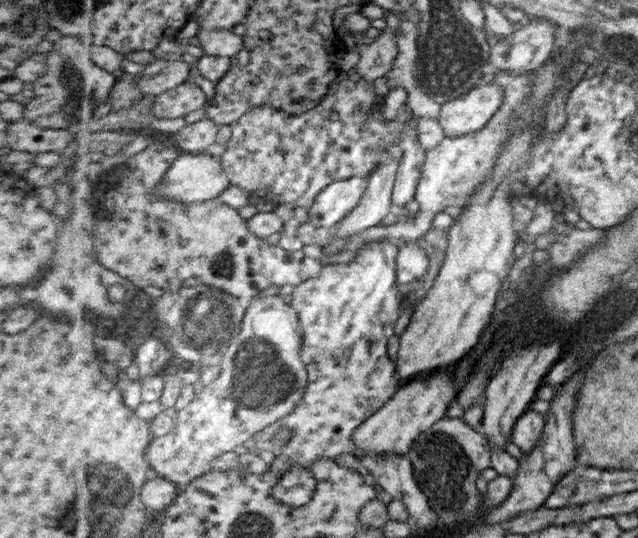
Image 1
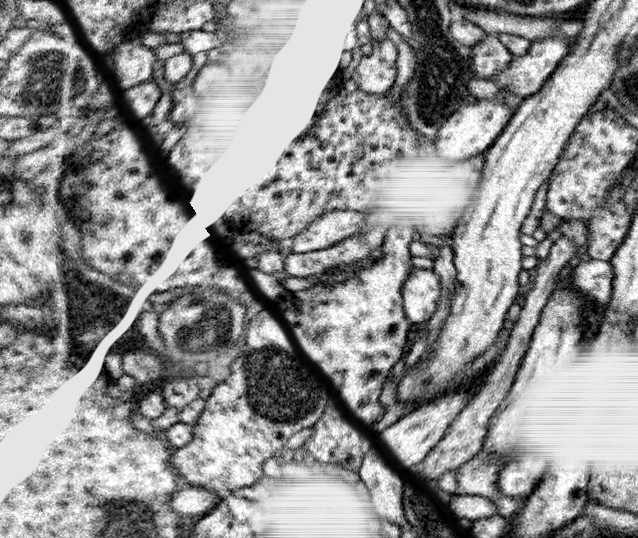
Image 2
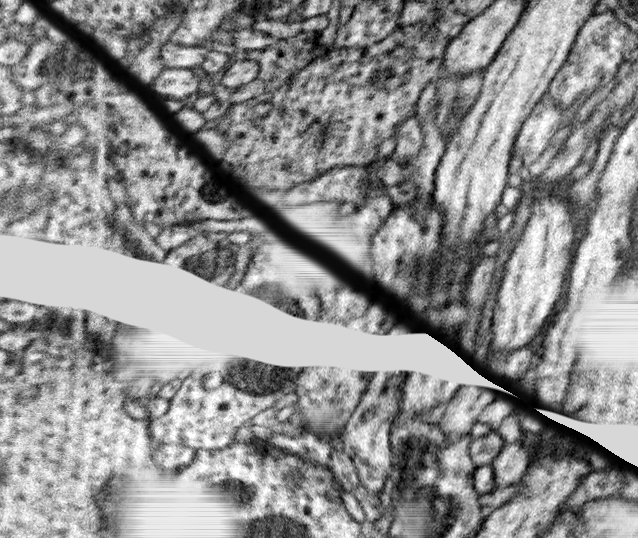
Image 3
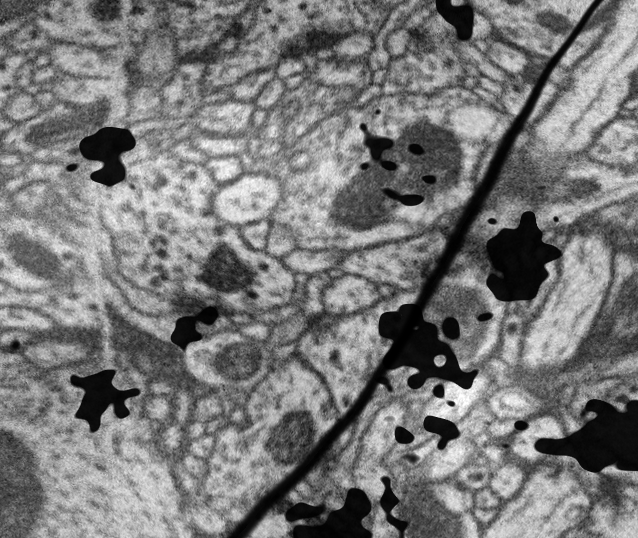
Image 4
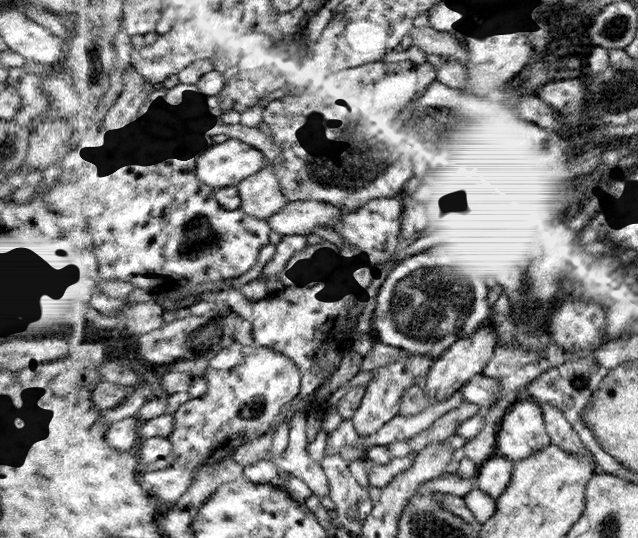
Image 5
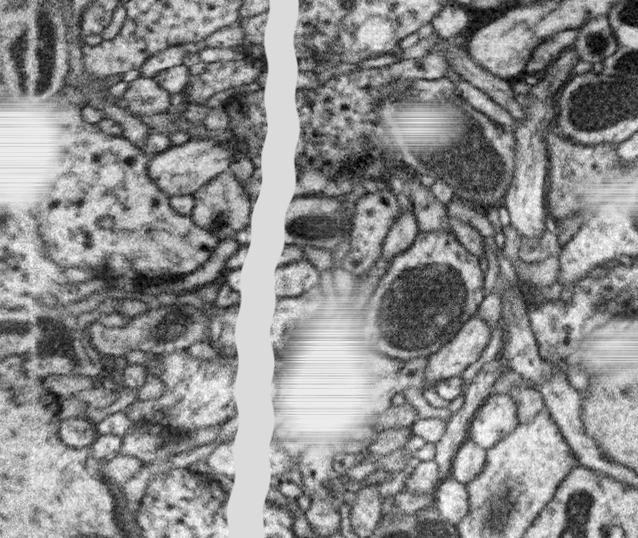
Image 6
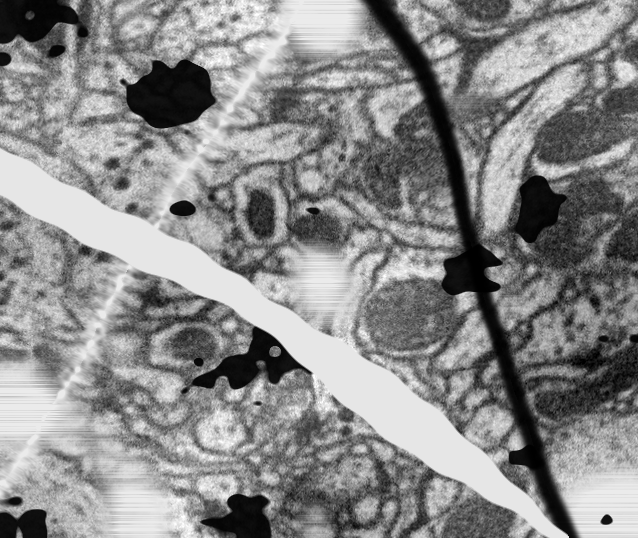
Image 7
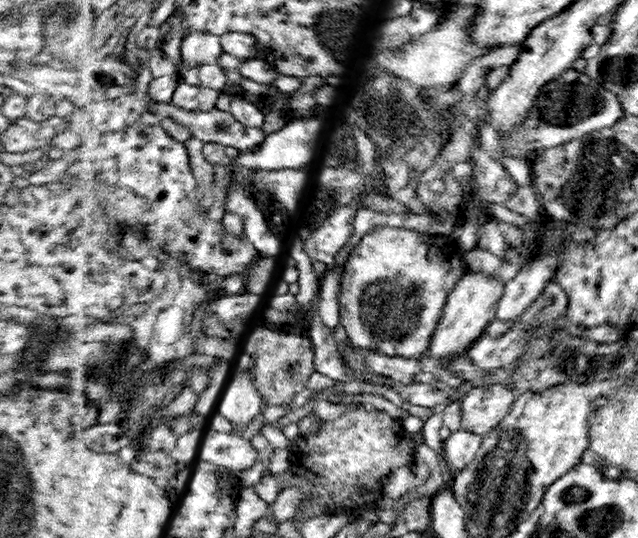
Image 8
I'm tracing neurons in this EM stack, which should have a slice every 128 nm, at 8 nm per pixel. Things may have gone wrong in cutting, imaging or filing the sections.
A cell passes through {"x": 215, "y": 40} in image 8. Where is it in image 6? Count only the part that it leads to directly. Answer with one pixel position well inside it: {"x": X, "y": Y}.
{"x": 172, "y": 57}

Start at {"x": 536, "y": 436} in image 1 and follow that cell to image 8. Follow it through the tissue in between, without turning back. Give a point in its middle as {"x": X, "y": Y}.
{"x": 485, "y": 408}

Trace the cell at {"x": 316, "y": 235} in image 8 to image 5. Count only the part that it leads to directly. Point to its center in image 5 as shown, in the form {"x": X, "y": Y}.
{"x": 374, "y": 232}

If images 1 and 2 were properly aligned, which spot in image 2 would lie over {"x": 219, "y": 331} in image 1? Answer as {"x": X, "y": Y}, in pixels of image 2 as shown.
{"x": 223, "y": 333}

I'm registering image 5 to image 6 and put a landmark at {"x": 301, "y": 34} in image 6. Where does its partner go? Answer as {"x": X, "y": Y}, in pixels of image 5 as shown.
{"x": 286, "y": 38}

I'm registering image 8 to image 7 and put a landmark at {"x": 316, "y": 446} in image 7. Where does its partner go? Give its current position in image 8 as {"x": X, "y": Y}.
{"x": 336, "y": 404}

